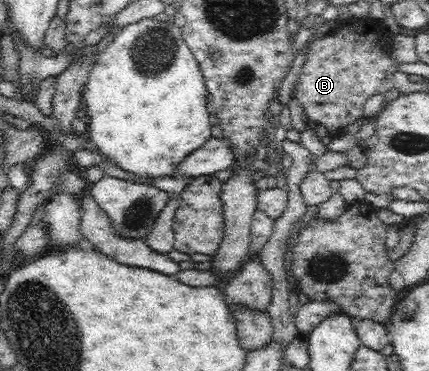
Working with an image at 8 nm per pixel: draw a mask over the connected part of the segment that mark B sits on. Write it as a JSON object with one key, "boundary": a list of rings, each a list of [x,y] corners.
{"boundary":[[[352,17],[339,23],[324,37],[313,41],[308,48],[308,55],[300,72],[292,97],[303,105],[304,113],[309,118],[310,129],[323,126],[330,138],[347,133],[348,127],[362,119],[363,106],[369,98],[393,88],[393,74],[398,71],[399,63],[390,54],[390,38],[387,27],[382,21],[368,17]]]}

